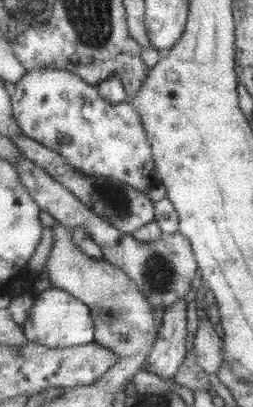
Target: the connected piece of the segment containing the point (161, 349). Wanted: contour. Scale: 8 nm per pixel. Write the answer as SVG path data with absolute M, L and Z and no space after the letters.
M178 301L164 312L164 318L160 327L160 336L155 344L155 349L148 358L148 370L160 377L165 383L174 381L177 372L188 354L187 349L187 302Z

